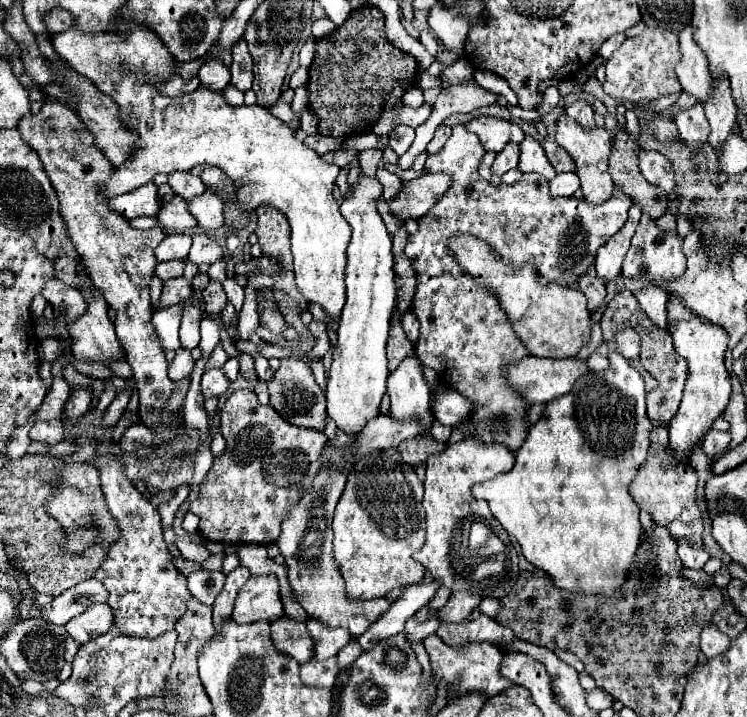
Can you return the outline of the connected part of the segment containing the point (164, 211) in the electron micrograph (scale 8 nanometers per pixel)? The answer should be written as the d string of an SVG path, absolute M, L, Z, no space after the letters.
M174 197L174 203L166 203L160 209L160 217L158 217L158 227L164 231L176 231L176 233L186 233L192 227L196 227L196 219L188 213L186 201L182 201L180 197Z

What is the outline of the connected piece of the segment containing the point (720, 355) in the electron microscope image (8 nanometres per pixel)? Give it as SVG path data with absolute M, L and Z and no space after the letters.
M670 295L668 331L674 339L676 353L688 361L688 379L684 387L684 397L680 401L678 413L668 425L670 449L678 453L678 457L688 457L692 447L704 437L712 421L720 417L730 399L730 375L724 367L724 351L728 345L728 337L724 329L718 329L718 325L710 325L710 321L702 321L696 313L690 313L690 309L682 305L682 299L678 295Z

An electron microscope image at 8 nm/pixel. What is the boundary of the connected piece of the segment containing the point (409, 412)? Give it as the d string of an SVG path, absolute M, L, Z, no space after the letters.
M416 355L404 357L404 361L388 375L390 415L394 419L420 417L424 427L430 427L434 417L430 415L430 387L422 373L422 363Z

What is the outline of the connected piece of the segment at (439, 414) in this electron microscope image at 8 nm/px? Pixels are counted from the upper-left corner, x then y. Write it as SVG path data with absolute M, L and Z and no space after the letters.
M456 391L442 393L434 401L434 415L442 425L462 425L472 415L472 401Z

